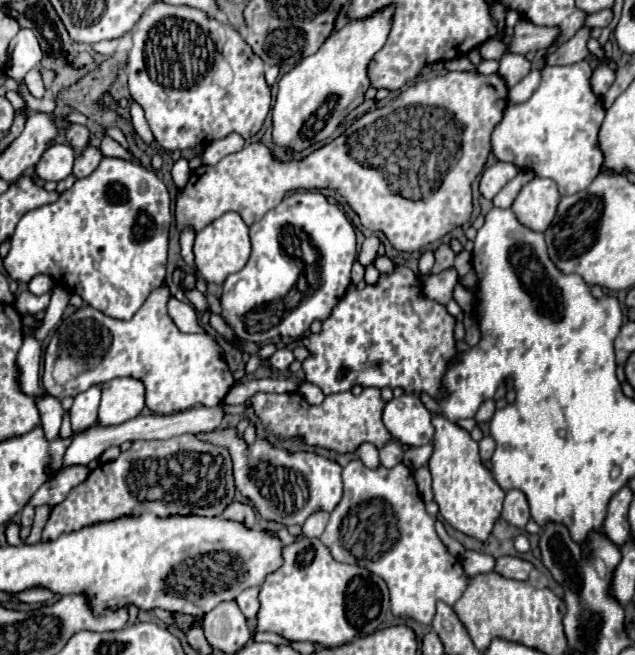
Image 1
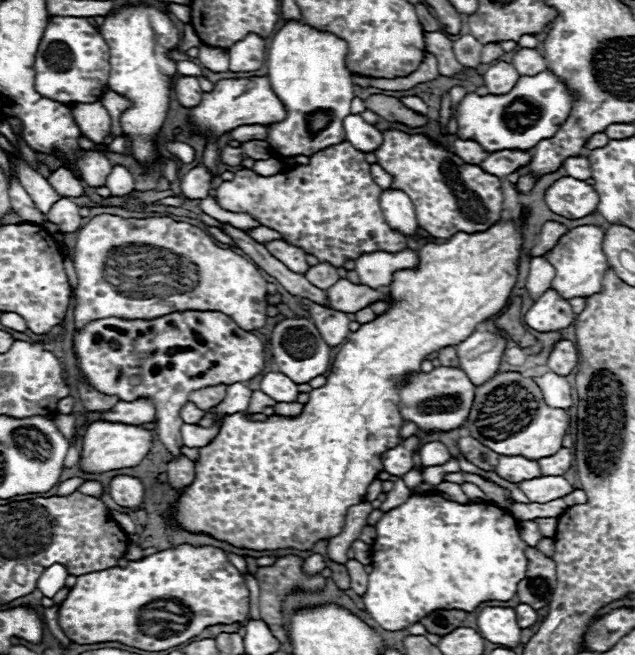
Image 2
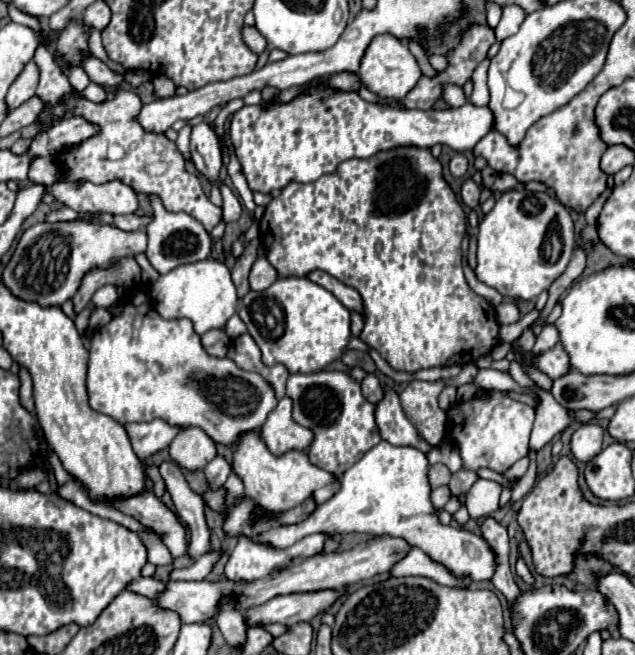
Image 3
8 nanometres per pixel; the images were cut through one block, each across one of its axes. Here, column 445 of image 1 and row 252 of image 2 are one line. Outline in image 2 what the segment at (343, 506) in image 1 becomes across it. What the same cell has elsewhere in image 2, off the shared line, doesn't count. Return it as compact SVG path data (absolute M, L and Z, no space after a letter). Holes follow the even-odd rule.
M578 226L568 230L552 250L548 250L542 258L546 258L554 268L556 276L552 280L552 290L558 290L562 298L572 300L572 298L588 298L594 294L600 294L604 290L602 280L608 270L606 256L602 252L604 244L604 228L600 226Z

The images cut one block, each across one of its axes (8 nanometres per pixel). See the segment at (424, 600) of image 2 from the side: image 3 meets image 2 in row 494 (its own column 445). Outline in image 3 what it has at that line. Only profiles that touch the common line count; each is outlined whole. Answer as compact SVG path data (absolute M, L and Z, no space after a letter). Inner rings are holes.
M488 390L484 396L474 396L470 400L454 404L446 412L446 436L460 450L462 470L476 472L478 468L490 468L502 474L514 462L528 456L528 440L534 422L534 408L512 400L508 392Z

